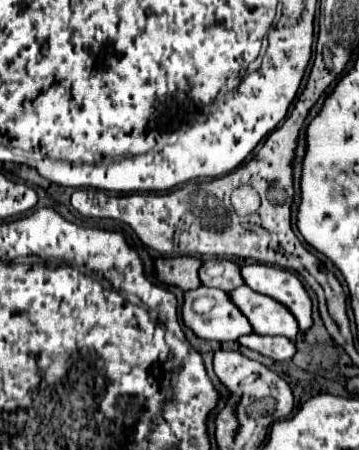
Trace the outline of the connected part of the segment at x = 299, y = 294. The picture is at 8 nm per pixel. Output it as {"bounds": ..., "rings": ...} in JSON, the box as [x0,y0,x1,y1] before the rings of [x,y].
{"bounds":[242,264,312,332],"rings":[[[252,264],[242,266],[242,278],[252,290],[282,302],[298,320],[300,330],[306,332],[312,328],[312,300],[302,282],[290,270],[266,264]]]}

